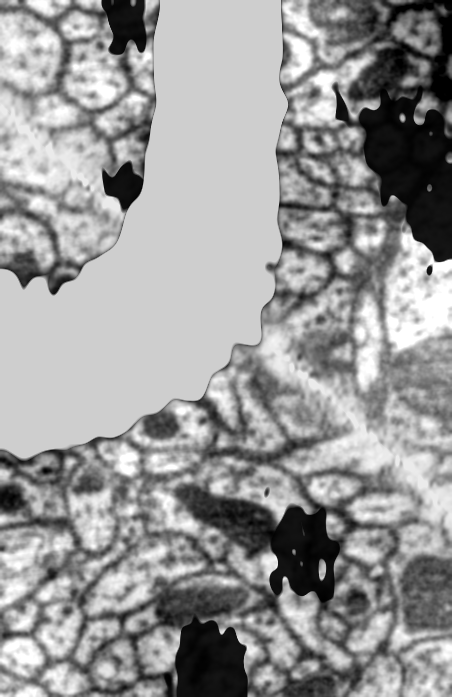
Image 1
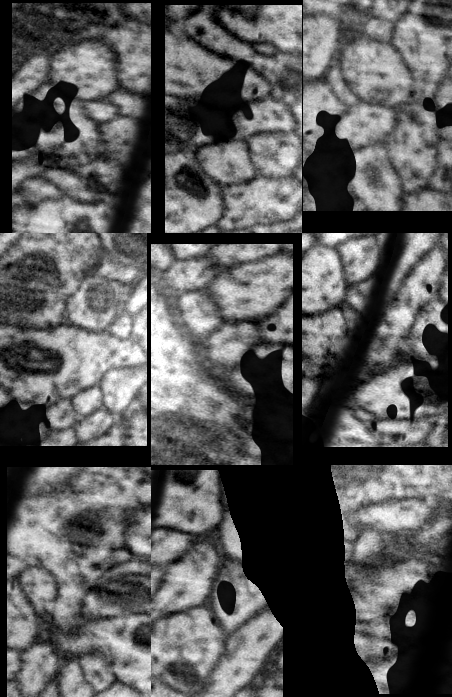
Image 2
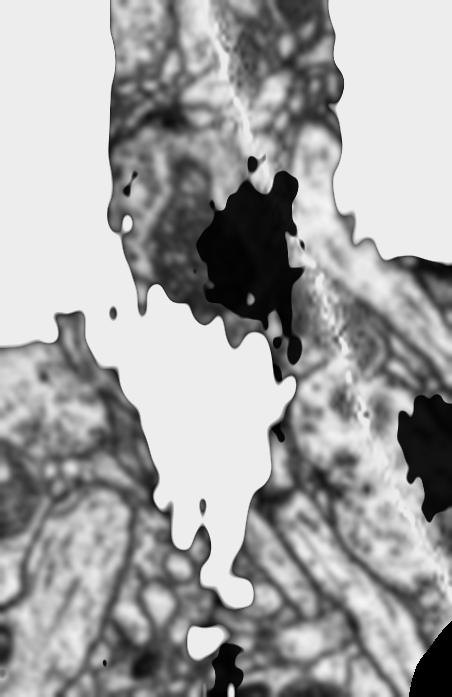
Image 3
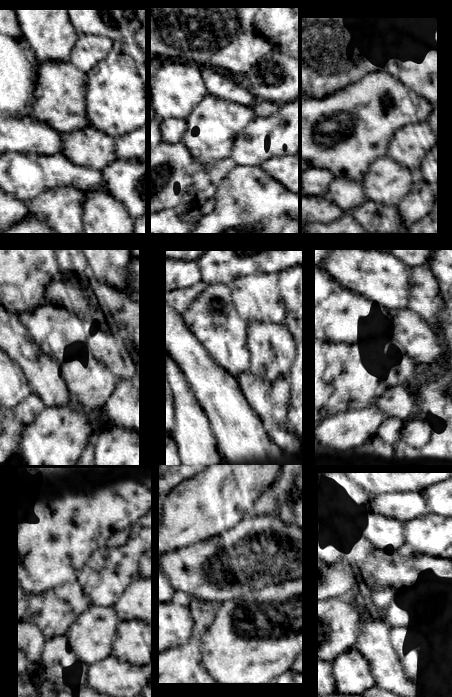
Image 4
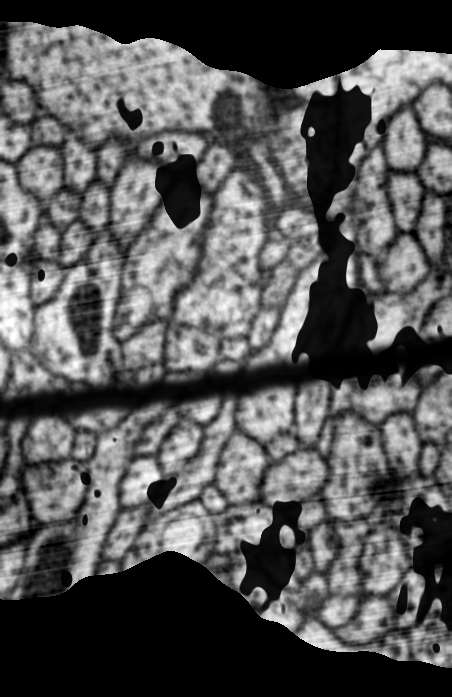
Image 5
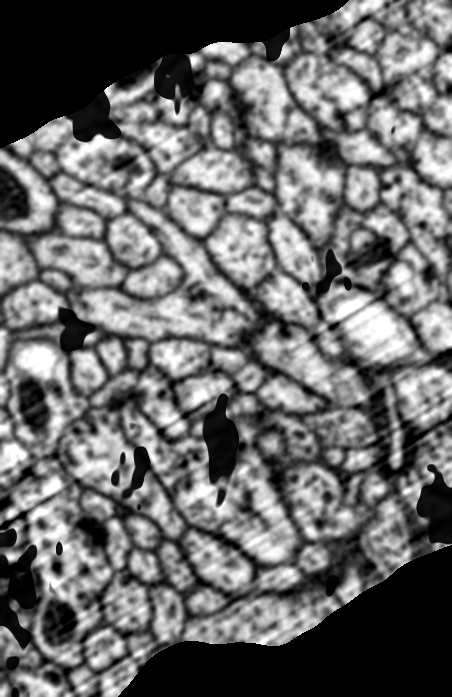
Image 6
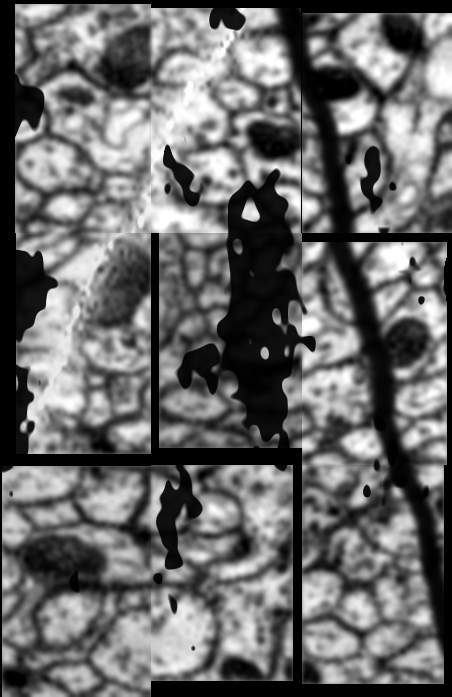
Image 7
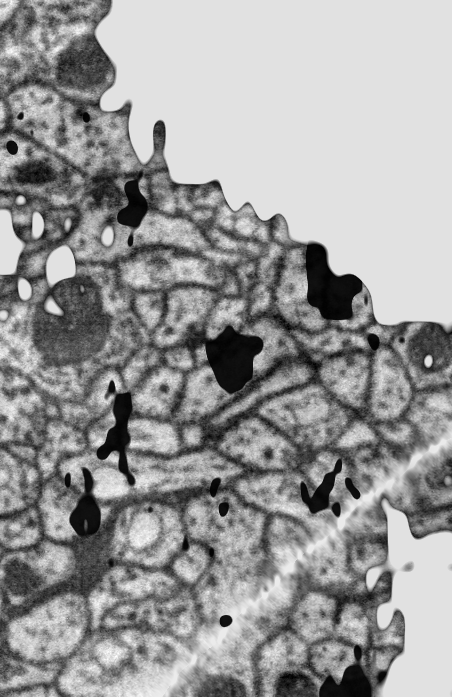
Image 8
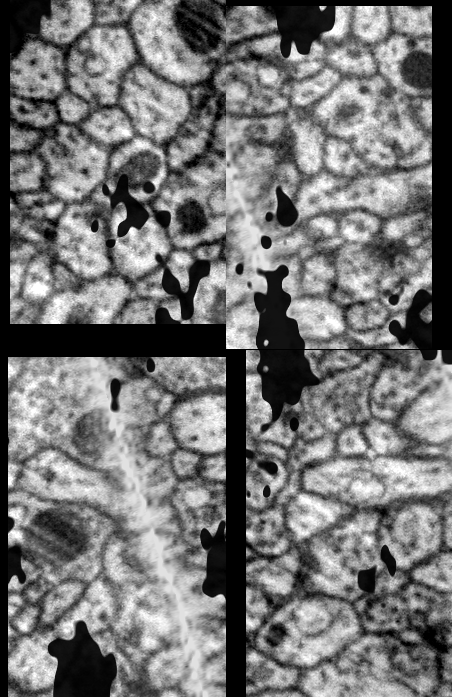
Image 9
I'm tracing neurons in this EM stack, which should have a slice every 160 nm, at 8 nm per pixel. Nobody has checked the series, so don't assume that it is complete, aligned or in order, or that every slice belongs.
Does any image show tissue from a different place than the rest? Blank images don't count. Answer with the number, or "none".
3

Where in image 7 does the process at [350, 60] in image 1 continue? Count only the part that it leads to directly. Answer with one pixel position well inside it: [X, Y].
[144, 137]

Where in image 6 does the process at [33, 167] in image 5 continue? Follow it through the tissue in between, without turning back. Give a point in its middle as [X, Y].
[126, 605]

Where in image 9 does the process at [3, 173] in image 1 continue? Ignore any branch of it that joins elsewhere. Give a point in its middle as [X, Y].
[75, 166]

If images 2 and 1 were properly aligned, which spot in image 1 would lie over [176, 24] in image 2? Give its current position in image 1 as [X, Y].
[154, 515]

